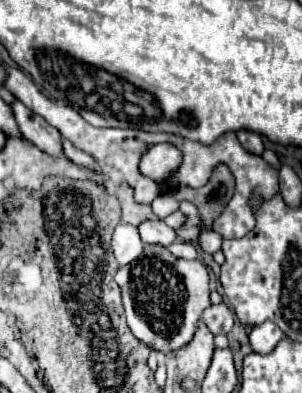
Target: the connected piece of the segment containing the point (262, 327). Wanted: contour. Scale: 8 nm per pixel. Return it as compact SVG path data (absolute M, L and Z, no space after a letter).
M266 320L266 322L262 322L262 324L258 324L258 326L252 328L250 346L258 354L268 354L282 340L282 336L284 336L282 330L278 326L274 326L274 322Z

